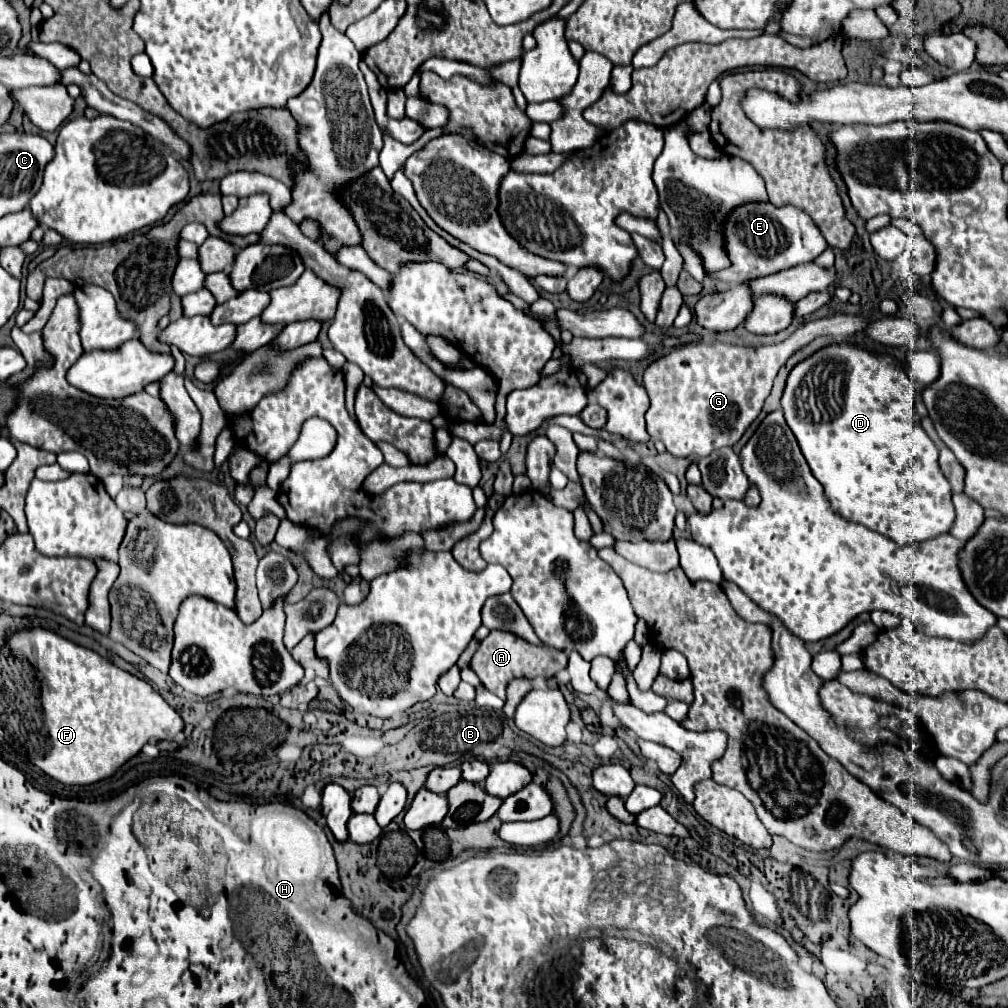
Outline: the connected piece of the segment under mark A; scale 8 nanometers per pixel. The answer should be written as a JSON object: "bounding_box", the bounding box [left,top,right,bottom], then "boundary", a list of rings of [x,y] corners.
{"bounding_box":[471,630,567,698],"boundary":[[[491,630],[471,660],[471,668],[477,672],[481,682],[499,698],[505,698],[505,688],[513,678],[537,678],[537,676],[551,678],[565,666],[567,666],[565,650],[555,650],[547,644],[539,646],[529,644],[527,640],[505,630]]]}

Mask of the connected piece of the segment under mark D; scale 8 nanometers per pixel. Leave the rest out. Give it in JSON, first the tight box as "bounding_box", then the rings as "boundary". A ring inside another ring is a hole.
{"bounding_box":[781,344,955,544],"boundary":[[[835,344],[795,366],[781,398],[785,420],[795,434],[813,476],[821,482],[831,508],[845,520],[863,524],[899,544],[935,538],[949,532],[951,522],[955,520],[951,486],[939,470],[937,448],[921,428],[921,416],[913,410],[915,394],[913,378],[895,358],[873,354],[861,346]]]}

